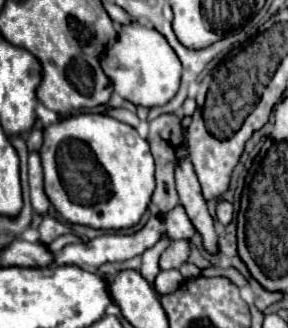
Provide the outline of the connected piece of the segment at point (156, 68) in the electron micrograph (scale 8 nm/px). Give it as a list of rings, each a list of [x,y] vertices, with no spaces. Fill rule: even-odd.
[[[132,21],[120,27],[116,41],[112,41],[112,45],[100,53],[100,65],[106,77],[112,81],[114,93],[134,103],[136,107],[162,107],[176,95],[180,85],[182,65],[178,55],[160,31],[146,27],[140,21]]]

